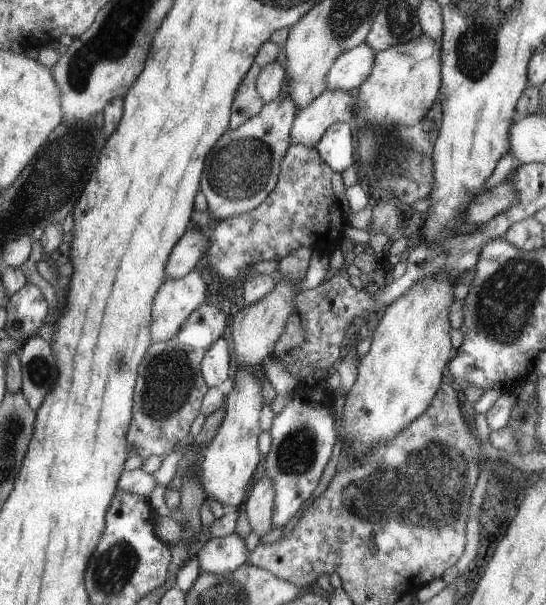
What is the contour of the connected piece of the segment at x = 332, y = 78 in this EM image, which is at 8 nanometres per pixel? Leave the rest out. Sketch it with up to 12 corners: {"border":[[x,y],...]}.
{"border":[[367,43],[342,52],[325,80],[329,90],[357,90],[375,52]]}

